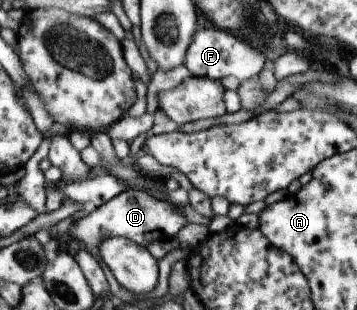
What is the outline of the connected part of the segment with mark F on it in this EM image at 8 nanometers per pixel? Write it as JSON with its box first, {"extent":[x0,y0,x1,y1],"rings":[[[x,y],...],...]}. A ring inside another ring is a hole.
{"extent":[184,26,266,81],"rings":[[[211,26],[210,28],[198,29],[192,44],[190,44],[184,66],[194,77],[216,79],[218,81],[220,78],[230,76],[243,81],[256,78],[260,74],[264,62],[266,62],[264,53],[235,38],[233,33],[218,30],[218,28]]]}

